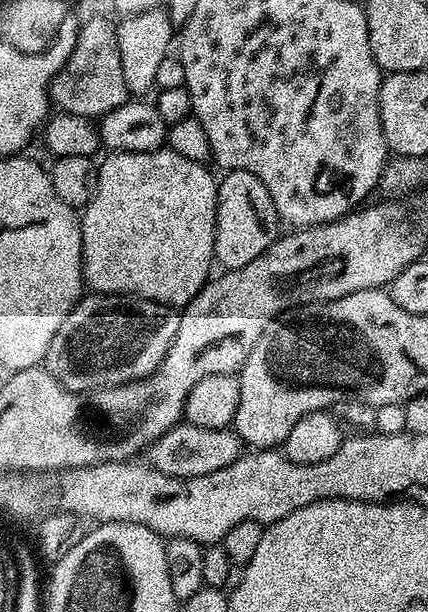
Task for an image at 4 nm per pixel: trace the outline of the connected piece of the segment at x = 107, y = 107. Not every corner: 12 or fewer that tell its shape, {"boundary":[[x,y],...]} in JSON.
{"boundary":[[83,21],[49,85],[61,111],[96,120],[130,98],[116,24]]}

